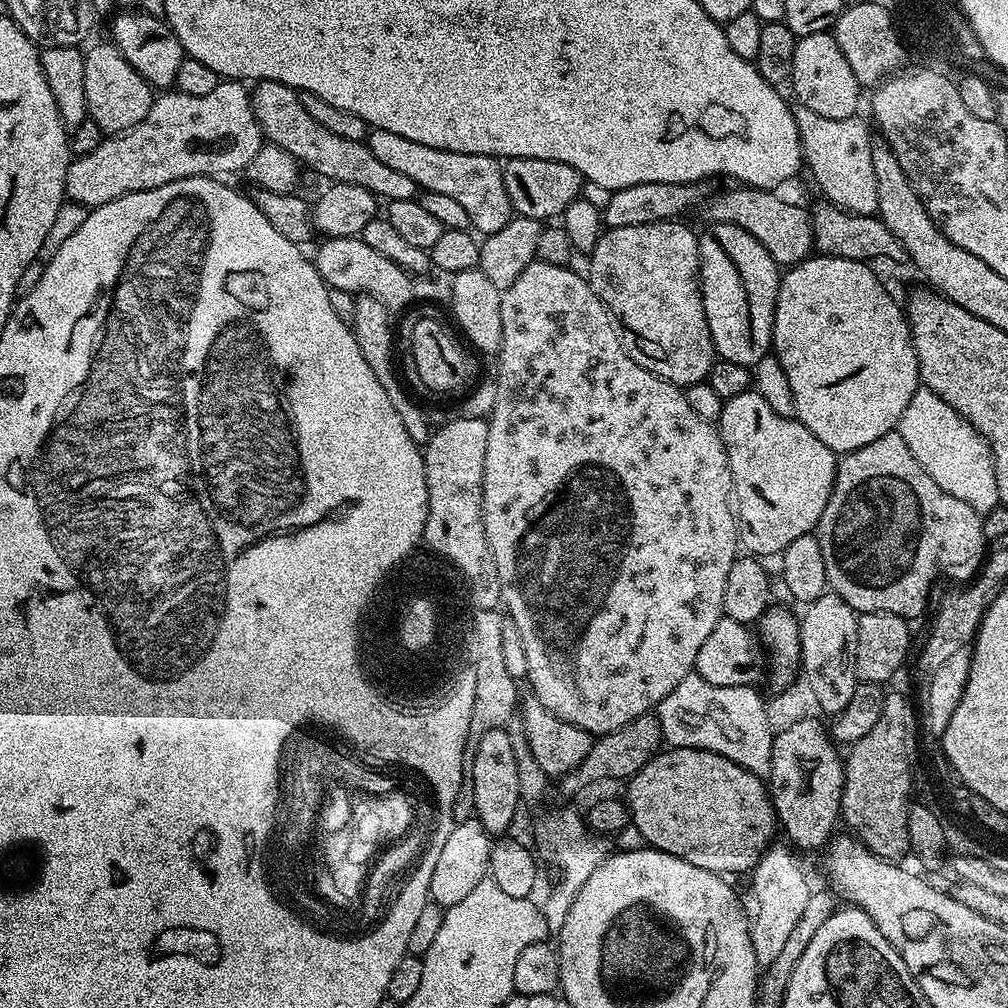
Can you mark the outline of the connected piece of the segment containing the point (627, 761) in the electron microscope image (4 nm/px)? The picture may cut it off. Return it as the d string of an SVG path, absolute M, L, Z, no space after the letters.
M652 714L639 716L618 730L595 737L590 746L590 754L586 754L586 758L582 758L582 762L573 772L569 772L567 776L563 777L562 784L566 791L576 792L579 788L586 787L591 780L627 781L629 778L637 776L658 755L661 748L660 721Z

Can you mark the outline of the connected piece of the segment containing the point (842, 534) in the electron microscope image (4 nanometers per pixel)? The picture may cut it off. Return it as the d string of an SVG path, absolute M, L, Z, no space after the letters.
M899 431L887 432L878 442L870 442L870 446L862 446L851 453L850 458L839 461L836 485L832 487L814 534L822 546L831 591L841 596L857 614L885 612L903 616L909 622L923 614L932 583L943 572L971 577L986 556L981 513L954 498L954 494L946 494L946 490L918 466L918 458L910 454L910 446L902 442Z

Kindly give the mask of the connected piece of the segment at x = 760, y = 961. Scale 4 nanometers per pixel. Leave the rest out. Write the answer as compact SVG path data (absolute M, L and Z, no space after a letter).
M776 842L768 847L750 873L752 900L756 903L756 920L754 916L748 929L756 962L761 969L768 968L770 962L774 962L774 958L778 958L778 953L785 948L786 941L790 939L798 918L802 918L806 902L813 891L804 877L803 870L800 869L799 862L796 861L797 853L787 843L784 844Z

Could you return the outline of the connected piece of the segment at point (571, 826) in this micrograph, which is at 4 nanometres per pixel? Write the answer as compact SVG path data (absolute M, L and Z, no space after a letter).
M564 810L556 818L550 819L537 833L537 841L550 852L558 870L558 880L542 902L541 912L546 918L549 933L558 934L573 906L574 898L590 875L611 855L615 846L609 835L595 833L585 820L585 817L574 810Z

